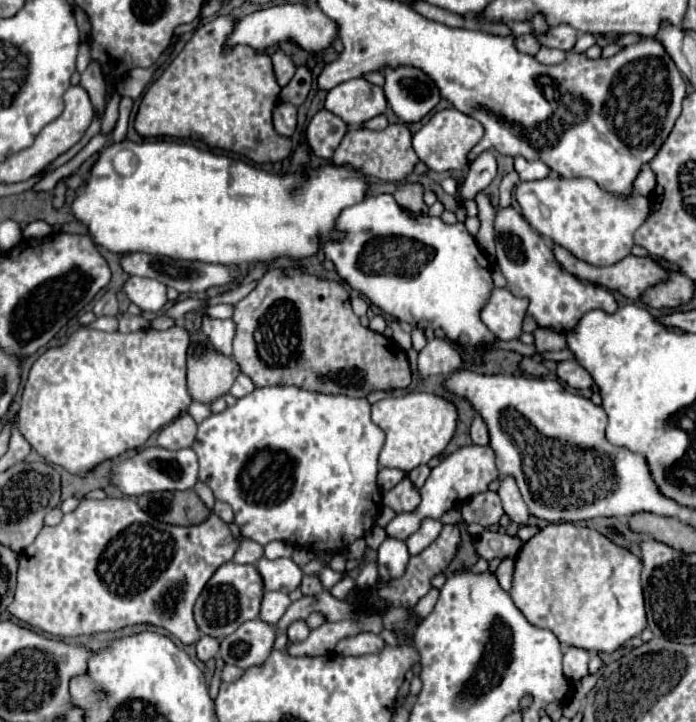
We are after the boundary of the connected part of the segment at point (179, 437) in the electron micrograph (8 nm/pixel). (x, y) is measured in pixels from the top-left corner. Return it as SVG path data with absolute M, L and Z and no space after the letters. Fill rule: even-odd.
M179 415L173 423L165 425L159 435L157 435L157 445L163 449L183 449L183 447L191 447L193 437L197 433L197 423L193 421L193 417Z

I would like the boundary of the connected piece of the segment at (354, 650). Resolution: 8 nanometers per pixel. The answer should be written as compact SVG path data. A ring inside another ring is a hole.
M359 633L355 637L345 637L337 643L335 651L341 655L369 655L369 653L379 653L385 647L383 639L375 633Z

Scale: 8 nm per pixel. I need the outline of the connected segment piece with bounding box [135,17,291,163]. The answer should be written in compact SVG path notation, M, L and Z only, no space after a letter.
M217 17L209 23L203 23L193 37L185 43L183 51L169 63L161 77L147 89L135 117L135 131L141 137L177 137L203 141L213 149L225 149L241 153L255 163L273 163L289 157L291 139L277 135L271 121L271 111L277 103L281 91L271 59L263 53L253 53L249 47L233 47L229 53L223 53L223 41L233 29L233 17Z

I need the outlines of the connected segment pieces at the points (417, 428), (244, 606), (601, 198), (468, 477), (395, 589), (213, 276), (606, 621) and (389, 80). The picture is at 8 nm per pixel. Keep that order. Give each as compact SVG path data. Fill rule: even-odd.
M409 391L399 397L385 397L371 405L371 419L385 433L385 445L379 453L381 467L395 467L405 473L425 465L429 459L441 455L455 435L457 409L451 401L431 393Z
M233 561L223 563L207 581L205 589L195 601L193 615L195 615L199 633L215 637L215 639L223 639L231 635L241 623L259 617L261 597L263 597L263 581L255 565L237 565Z
M545 177L541 181L519 183L515 187L515 197L521 205L523 217L529 225L543 235L547 241L565 247L577 259L609 267L621 261L631 253L633 233L649 215L649 199L643 195L625 195L613 197L607 195L597 183L589 179L563 179L563 177Z
M481 445L461 447L453 453L449 453L437 467L431 469L425 485L419 489L419 495L421 495L419 507L415 511L409 511L409 513L395 515L395 519L385 527L385 531L389 537L407 541L407 537L413 535L421 527L421 521L425 517L439 519L445 511L459 507L459 501L467 501L469 497L487 491L489 483L495 479L497 479L497 467L495 467L495 457L493 457L493 451L489 449L489 445L485 445L485 447L481 447Z
M445 525L441 535L427 547L423 549L419 555L411 557L409 561L409 567L405 571L405 575L397 581L389 581L387 585L379 585L379 595L381 599L389 601L391 605L403 605L403 607L411 607L415 605L429 589L431 589L431 579L435 575L441 575L445 573L445 569L449 567L449 563L453 561L455 553L457 553L457 547L459 547L459 541L461 541L461 535L459 535L459 529L457 525Z
M125 253L119 255L121 269L127 275L139 275L139 277L151 277L167 287L177 289L179 293L195 293L195 291L207 291L213 285L225 285L229 279L237 275L237 267L225 267L225 265L209 265L209 263L197 263L197 261L177 261L171 257L155 257L149 253Z
M551 523L533 535L515 557L511 599L525 619L555 633L563 647L581 647L595 653L613 653L625 641L641 635L647 627L645 599L641 587L643 563L629 549L615 545L603 533L573 523Z
M397 67L385 69L385 97L393 107L395 115L403 123L415 123L425 117L437 103L439 93L433 81L421 69L415 67Z

